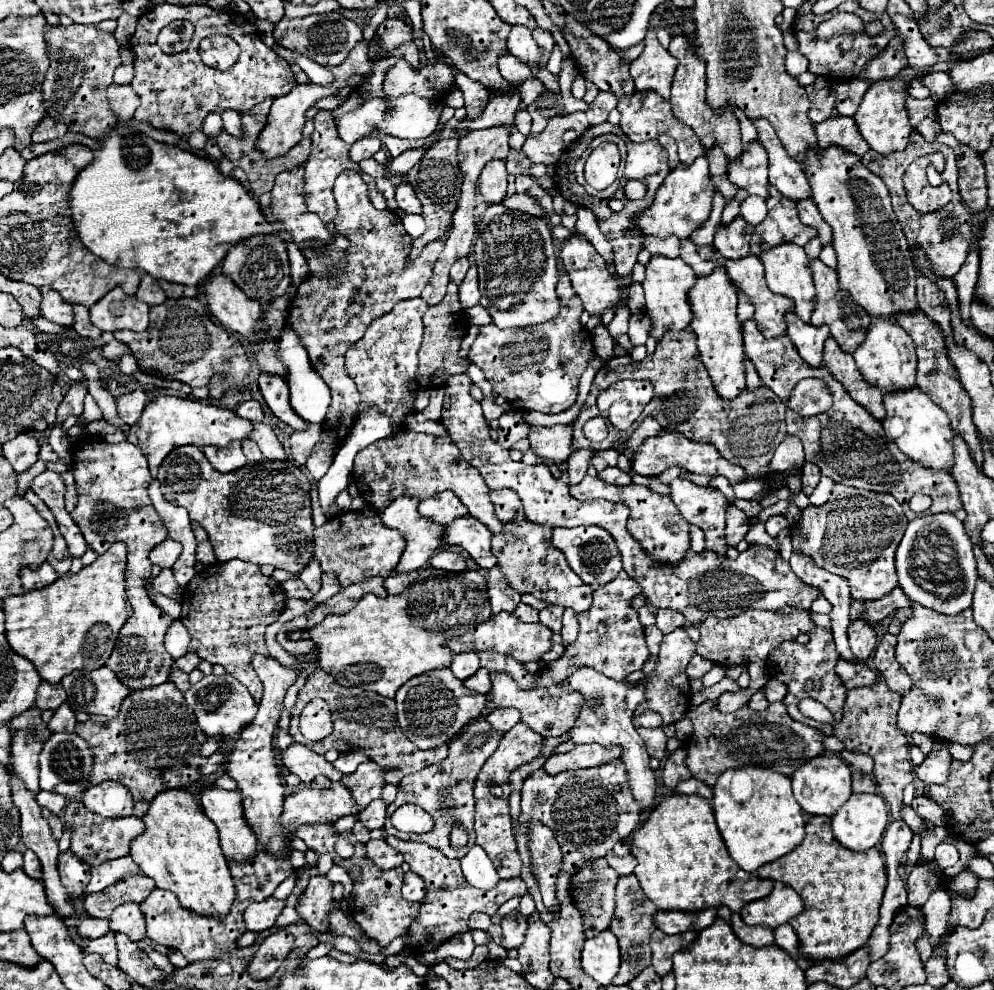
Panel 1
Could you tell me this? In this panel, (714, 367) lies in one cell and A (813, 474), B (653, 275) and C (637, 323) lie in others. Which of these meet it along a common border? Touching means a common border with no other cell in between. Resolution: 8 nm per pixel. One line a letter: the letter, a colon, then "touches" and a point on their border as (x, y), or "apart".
A: apart
B: touches (689, 302)
C: apart

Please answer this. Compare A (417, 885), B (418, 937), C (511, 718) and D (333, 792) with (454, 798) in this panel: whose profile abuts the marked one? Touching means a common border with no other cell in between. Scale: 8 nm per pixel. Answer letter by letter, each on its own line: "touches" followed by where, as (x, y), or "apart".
A: apart
B: touches (425, 844)
C: touches (490, 725)
D: apart

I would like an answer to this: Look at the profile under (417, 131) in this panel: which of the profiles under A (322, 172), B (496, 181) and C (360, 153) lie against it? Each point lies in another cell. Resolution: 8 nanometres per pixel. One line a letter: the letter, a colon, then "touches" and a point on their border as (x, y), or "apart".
A: touches (338, 134)
B: apart
C: touches (359, 139)

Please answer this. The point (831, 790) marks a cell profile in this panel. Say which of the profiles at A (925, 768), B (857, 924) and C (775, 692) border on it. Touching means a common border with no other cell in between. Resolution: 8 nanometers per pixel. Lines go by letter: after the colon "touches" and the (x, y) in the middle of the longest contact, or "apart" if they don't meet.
A: apart
B: touches (820, 815)
C: apart

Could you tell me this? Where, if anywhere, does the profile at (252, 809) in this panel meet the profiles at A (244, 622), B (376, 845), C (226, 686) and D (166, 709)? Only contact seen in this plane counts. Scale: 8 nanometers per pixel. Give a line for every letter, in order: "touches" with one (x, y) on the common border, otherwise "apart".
A: touches (257, 674)
B: apart
C: touches (249, 723)
D: touches (226, 754)

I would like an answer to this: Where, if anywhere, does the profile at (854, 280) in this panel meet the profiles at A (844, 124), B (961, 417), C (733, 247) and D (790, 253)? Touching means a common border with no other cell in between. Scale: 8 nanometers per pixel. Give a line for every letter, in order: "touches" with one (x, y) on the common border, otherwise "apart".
A: touches (842, 148)
B: touches (905, 312)
C: apart
D: apart

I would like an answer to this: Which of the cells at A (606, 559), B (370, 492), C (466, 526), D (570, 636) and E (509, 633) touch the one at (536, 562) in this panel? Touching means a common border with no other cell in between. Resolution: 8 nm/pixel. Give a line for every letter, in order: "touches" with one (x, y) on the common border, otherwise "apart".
A: touches (567, 563)
B: touches (501, 530)
C: touches (491, 550)
D: touches (571, 608)
E: apart

